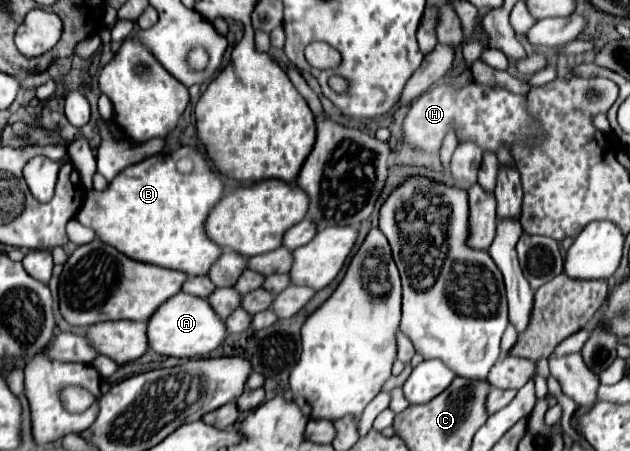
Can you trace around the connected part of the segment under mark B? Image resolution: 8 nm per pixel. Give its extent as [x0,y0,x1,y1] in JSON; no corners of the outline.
[77,146,225,276]

